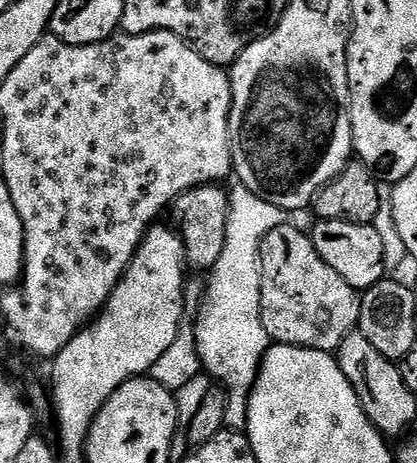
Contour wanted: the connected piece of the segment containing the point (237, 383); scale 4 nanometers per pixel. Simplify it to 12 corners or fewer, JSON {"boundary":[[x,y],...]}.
{"boundary":[[230,191],[221,260],[194,319],[202,369],[247,429],[269,339],[259,249],[285,211]]}

